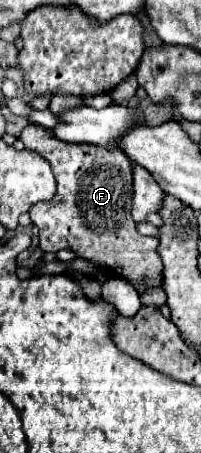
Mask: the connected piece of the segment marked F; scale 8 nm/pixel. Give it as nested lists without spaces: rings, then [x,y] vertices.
[[[32,124],[24,128],[20,140],[26,150],[50,162],[58,184],[58,192],[50,202],[40,202],[30,208],[32,224],[40,230],[40,250],[74,250],[78,258],[128,280],[138,294],[142,294],[144,288],[152,288],[152,268],[156,268],[152,244],[158,244],[158,238],[140,236],[130,216],[132,162],[128,156],[114,146],[66,144],[52,138],[46,128]]]

